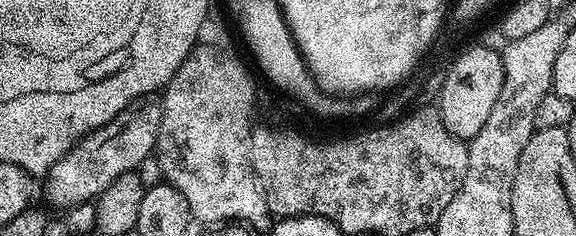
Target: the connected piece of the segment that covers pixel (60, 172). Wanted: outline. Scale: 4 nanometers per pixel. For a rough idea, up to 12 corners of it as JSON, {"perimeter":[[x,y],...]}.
{"perimeter":[[136,98],[48,171],[49,198],[93,201],[155,151],[163,103]]}

